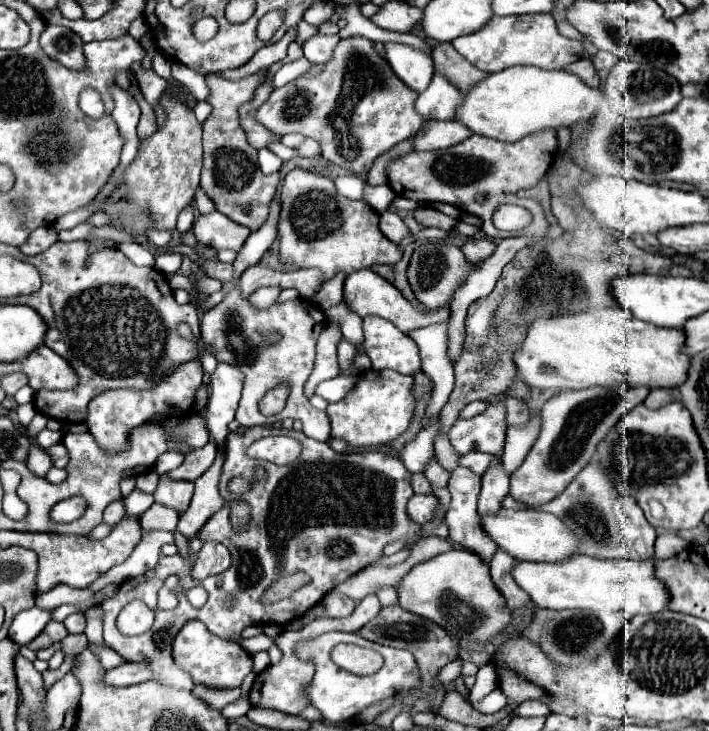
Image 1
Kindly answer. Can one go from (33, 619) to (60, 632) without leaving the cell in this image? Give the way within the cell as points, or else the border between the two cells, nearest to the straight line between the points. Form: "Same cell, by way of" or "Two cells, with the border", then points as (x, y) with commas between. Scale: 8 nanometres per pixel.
Two cells, with the border (28, 645), (29, 642), (32, 642), (41, 634), (47, 622), (52, 620)

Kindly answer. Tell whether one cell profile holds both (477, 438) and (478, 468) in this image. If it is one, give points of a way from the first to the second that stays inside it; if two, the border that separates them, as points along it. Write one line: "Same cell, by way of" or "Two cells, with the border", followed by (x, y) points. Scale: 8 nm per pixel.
Two cells, with the border (460, 456), (464, 456), (465, 454), (474, 451), (495, 455)

